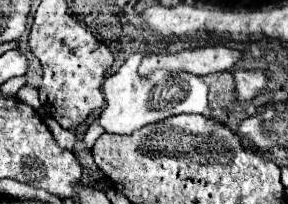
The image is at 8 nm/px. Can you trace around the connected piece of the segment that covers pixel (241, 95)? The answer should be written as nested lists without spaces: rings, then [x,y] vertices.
[[[233,71],[233,79],[237,103],[251,101],[259,89],[267,87],[267,77],[263,71]]]

